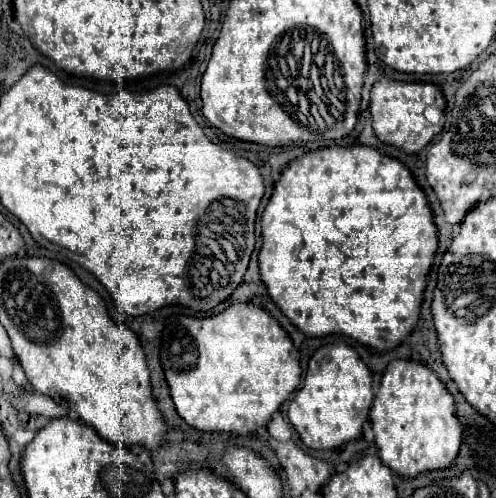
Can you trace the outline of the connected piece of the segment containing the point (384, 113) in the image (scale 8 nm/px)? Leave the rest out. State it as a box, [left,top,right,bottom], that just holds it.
[370,79,446,153]

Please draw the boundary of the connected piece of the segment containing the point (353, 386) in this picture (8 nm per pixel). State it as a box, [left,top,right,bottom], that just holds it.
[288,343,372,449]

